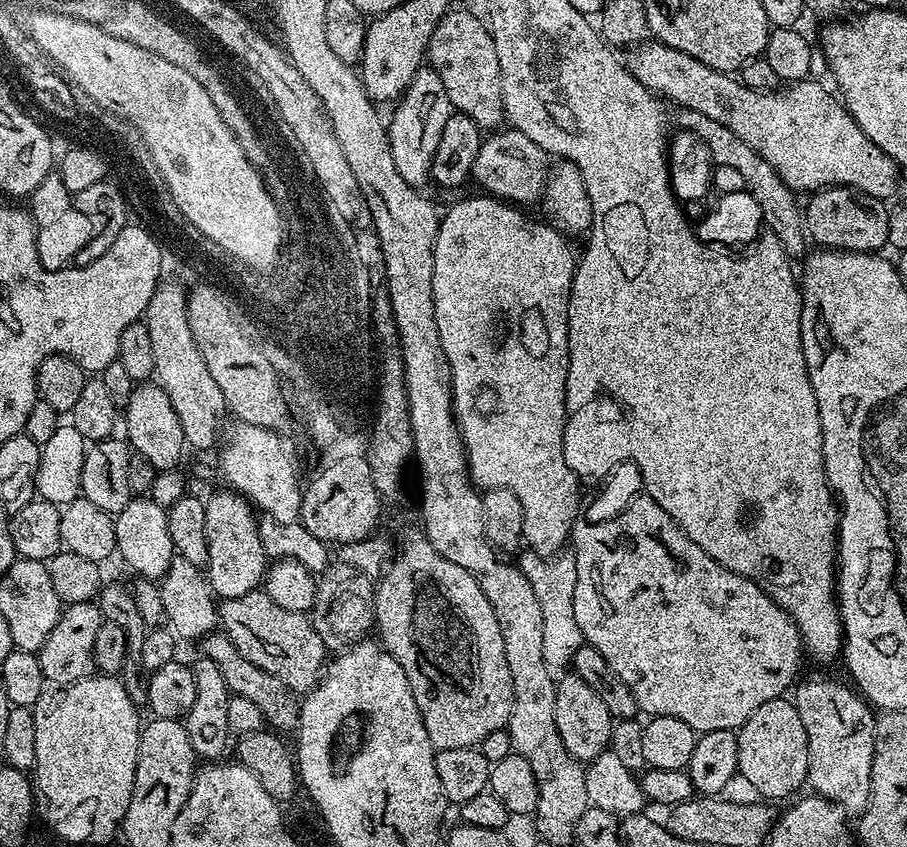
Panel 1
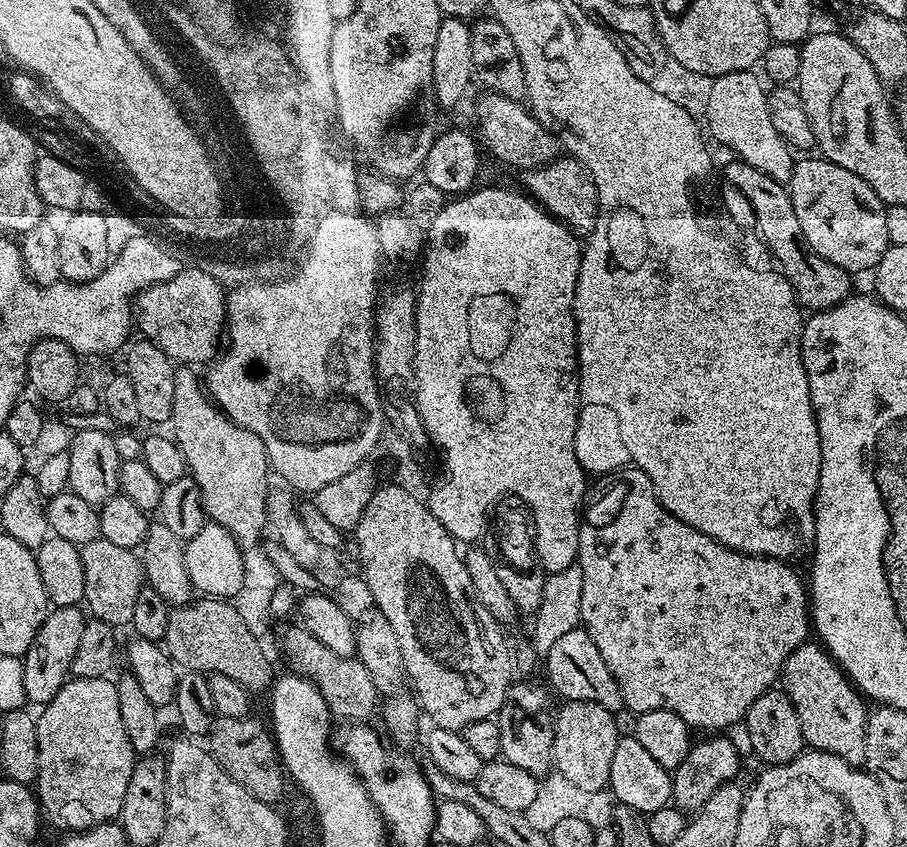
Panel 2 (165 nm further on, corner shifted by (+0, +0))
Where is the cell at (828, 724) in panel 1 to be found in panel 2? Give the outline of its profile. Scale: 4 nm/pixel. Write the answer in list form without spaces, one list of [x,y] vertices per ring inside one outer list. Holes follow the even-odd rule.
[[[806,642],[790,654],[784,663],[782,688],[797,711],[804,743],[809,749],[829,752],[853,766],[864,764],[868,724],[865,701],[819,643]]]

